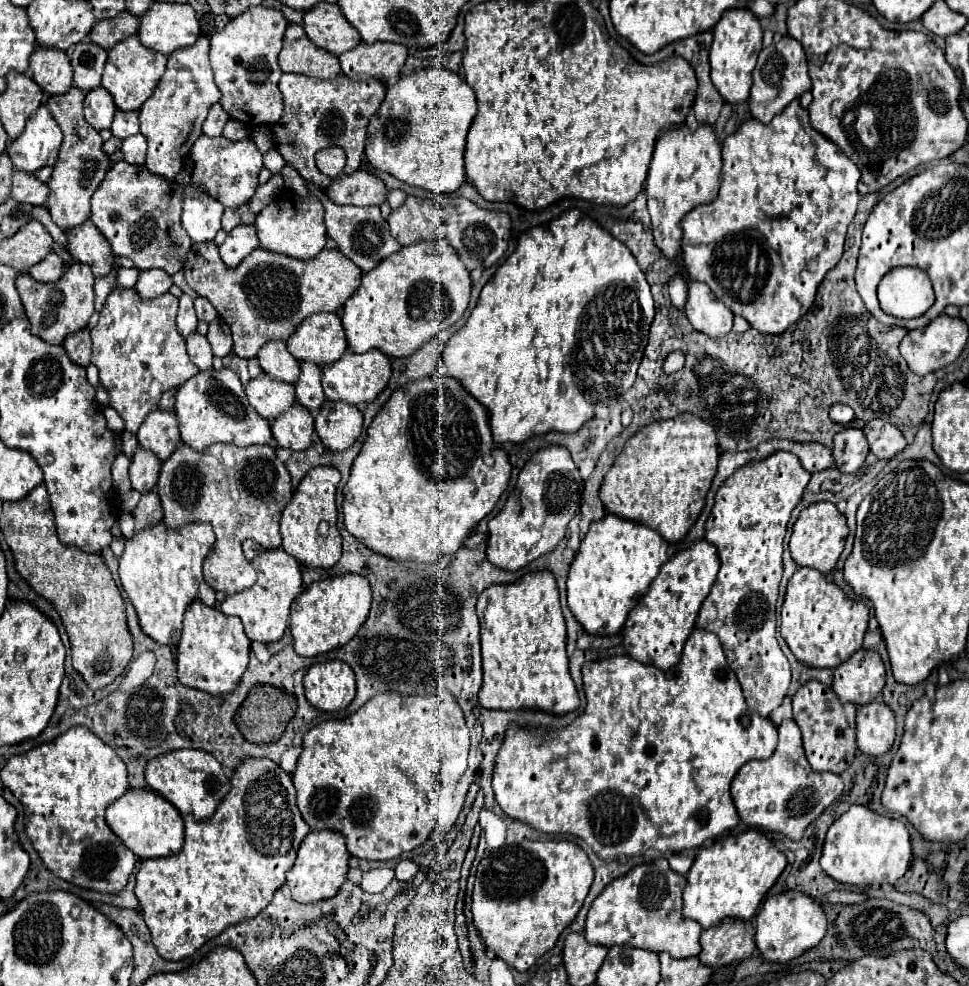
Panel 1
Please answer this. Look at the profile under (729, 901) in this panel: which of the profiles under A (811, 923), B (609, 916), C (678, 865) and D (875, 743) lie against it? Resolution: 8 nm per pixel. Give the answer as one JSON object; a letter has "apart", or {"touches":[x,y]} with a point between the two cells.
{"A":{"touches":[760,904]},"B":{"touches":[682,906]},"C":{"touches":[690,866]},"D":"apart"}

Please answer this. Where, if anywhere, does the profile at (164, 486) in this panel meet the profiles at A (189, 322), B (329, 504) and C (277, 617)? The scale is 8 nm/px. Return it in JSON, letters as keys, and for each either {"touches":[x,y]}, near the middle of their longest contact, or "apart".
{"A":"apart","B":{"touches":[280,518]},"C":{"touches":[252,586]}}

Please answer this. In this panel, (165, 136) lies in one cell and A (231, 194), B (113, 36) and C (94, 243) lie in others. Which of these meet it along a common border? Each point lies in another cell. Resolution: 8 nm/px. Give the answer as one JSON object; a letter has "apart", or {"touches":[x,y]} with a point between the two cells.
{"A":{"touches":[192,146]},"B":"apart","C":"apart"}

